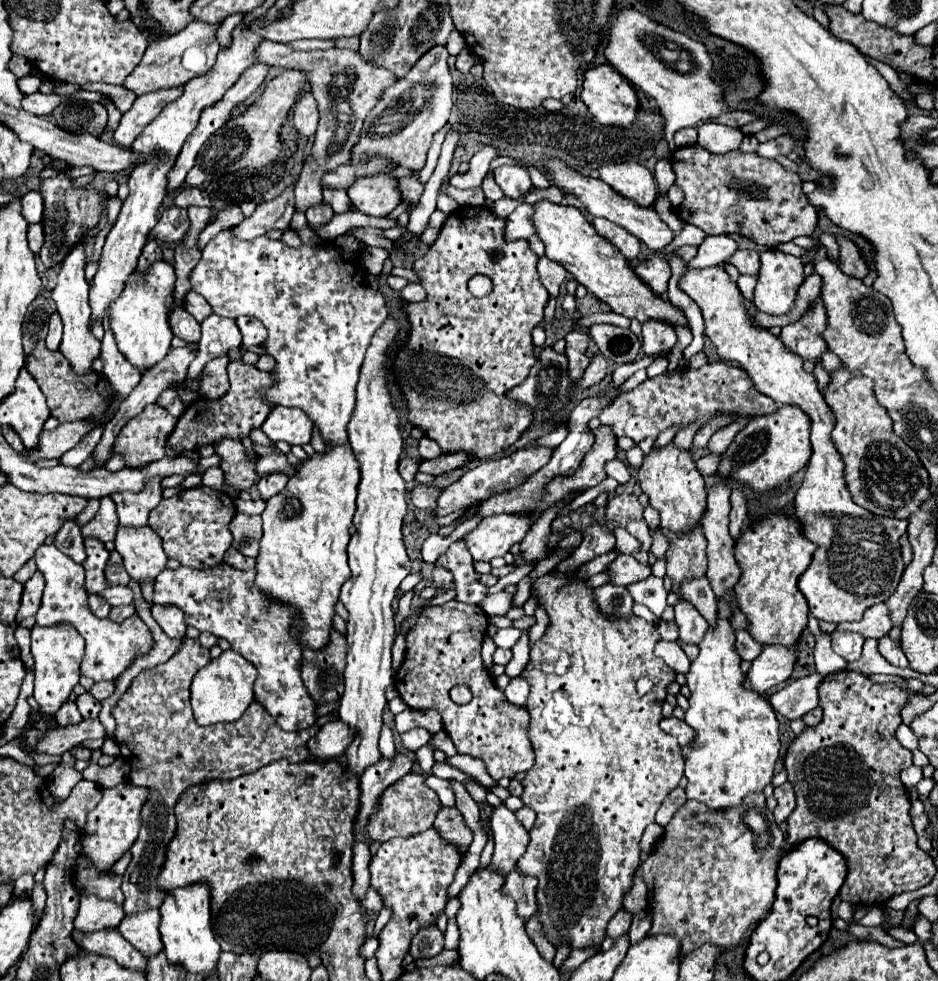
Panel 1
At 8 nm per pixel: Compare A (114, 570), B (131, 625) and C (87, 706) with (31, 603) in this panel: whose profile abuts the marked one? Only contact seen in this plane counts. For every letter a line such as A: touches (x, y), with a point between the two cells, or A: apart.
A: apart
B: touches (41, 596)
C: apart

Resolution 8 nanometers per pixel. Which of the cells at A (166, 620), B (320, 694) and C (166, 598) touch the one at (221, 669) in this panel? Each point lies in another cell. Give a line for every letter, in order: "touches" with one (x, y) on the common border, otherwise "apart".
A: apart
B: apart
C: touches (253, 665)

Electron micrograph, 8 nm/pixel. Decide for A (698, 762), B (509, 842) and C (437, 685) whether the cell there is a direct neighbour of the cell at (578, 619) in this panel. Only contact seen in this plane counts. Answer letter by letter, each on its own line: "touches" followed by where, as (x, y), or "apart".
A: touches (683, 762)
B: touches (525, 848)
C: touches (529, 739)

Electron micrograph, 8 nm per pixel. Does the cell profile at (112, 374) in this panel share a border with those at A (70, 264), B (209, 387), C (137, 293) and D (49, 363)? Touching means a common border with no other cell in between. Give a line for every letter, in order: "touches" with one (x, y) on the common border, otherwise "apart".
A: touches (100, 349)
B: apart
C: touches (117, 344)
D: touches (106, 378)

